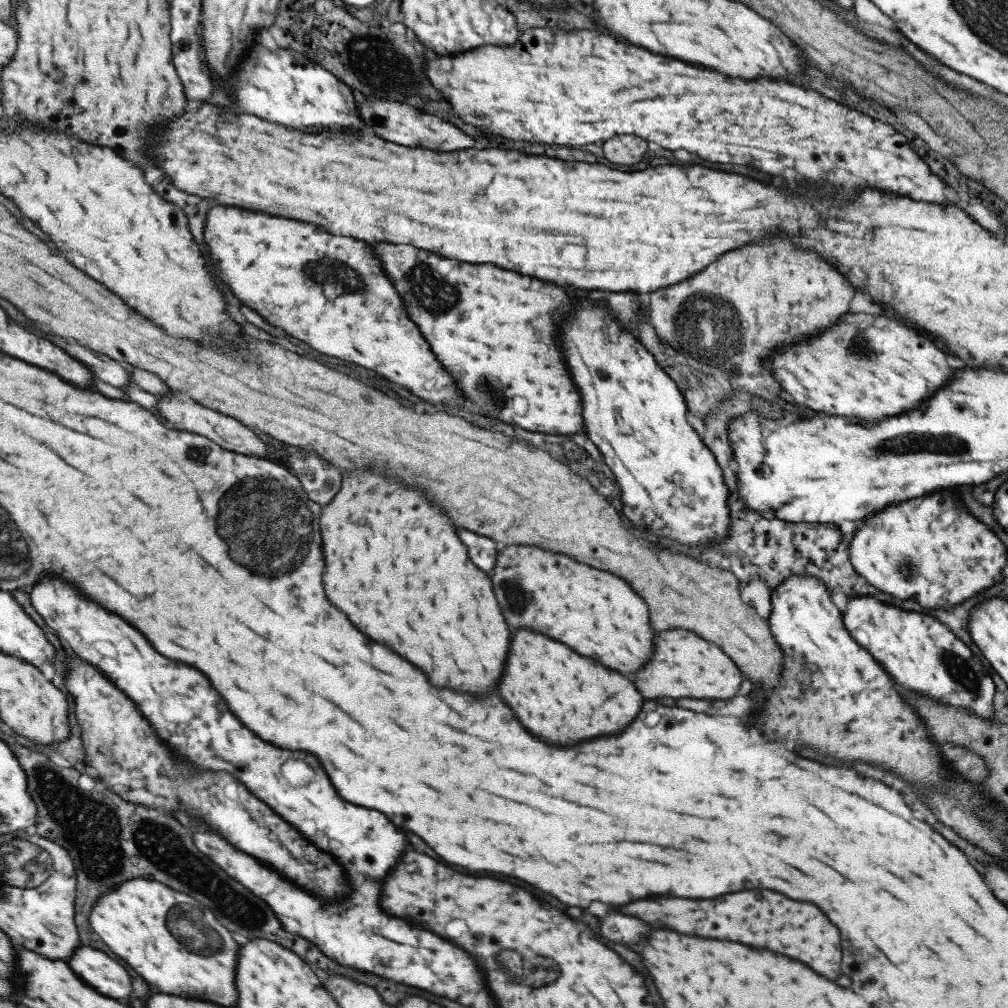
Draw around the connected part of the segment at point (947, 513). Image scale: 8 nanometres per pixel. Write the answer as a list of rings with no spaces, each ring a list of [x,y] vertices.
[[[939,492],[931,496],[911,498],[911,502],[901,502],[883,508],[875,516],[857,522],[855,532],[848,538],[848,559],[855,572],[873,588],[899,600],[913,600],[923,608],[943,608],[961,604],[967,598],[999,584],[1005,561],[1006,548],[991,532],[991,529],[965,512],[953,496],[945,498]]]

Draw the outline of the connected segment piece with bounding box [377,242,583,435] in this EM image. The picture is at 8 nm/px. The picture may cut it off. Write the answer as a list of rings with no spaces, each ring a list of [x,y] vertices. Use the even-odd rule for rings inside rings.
[[[383,242],[377,246],[377,254],[383,260],[383,268],[387,268],[387,276],[395,280],[399,296],[407,300],[407,312],[411,312],[411,320],[423,328],[423,336],[427,336],[427,340],[431,340],[431,348],[435,348],[435,356],[439,356],[443,368],[451,372],[455,384],[465,392],[467,400],[475,404],[475,408],[491,412],[489,416],[513,422],[531,432],[565,435],[583,429],[581,402],[577,402],[579,392],[561,360],[559,346],[555,344],[557,324],[573,308],[575,294],[529,276],[517,278],[515,272],[499,270],[493,264],[465,264],[452,258],[435,258],[435,254],[413,246]]]

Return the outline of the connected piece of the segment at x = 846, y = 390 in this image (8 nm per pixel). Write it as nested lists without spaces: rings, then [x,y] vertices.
[[[845,314],[845,316],[841,316],[841,320],[833,328],[829,328],[829,330],[813,336],[807,342],[801,342],[797,348],[791,348],[789,346],[789,348],[783,348],[783,352],[781,350],[775,352],[771,356],[769,370],[775,376],[775,382],[778,382],[778,385],[782,388],[785,398],[788,400],[789,398],[793,398],[795,404],[803,404],[803,406],[807,406],[807,408],[811,408],[815,412],[823,412],[823,414],[831,414],[831,416],[849,416],[849,418],[855,418],[857,416],[857,418],[863,418],[867,422],[877,422],[877,420],[881,420],[885,416],[893,416],[893,414],[899,414],[899,412],[917,408],[929,396],[933,396],[951,378],[951,374],[953,374],[953,370],[945,364],[945,354],[941,350],[937,350],[927,338],[919,336],[917,332],[913,332],[913,330],[909,330],[909,328],[905,328],[905,326],[893,322],[891,319],[887,320],[883,316],[873,316],[873,314]]]

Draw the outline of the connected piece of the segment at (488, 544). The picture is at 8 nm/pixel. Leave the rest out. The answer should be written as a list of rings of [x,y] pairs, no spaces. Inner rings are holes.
[[[457,529],[457,536],[461,544],[467,548],[469,560],[479,568],[479,570],[487,570],[487,574],[494,567],[496,561],[495,541],[486,536],[479,536],[467,529]]]

